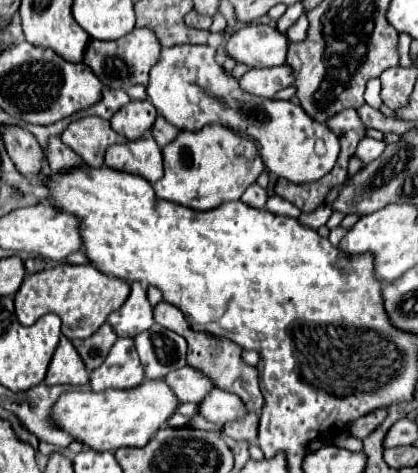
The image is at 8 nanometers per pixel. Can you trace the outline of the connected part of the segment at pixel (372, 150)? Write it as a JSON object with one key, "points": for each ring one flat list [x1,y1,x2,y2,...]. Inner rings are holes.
{"points":[[364,137,360,143,358,143,358,149,356,149,356,157,362,161,362,167,366,167,368,163,372,163,374,159,378,159,378,155,384,151,384,141,376,141,372,137]]}

